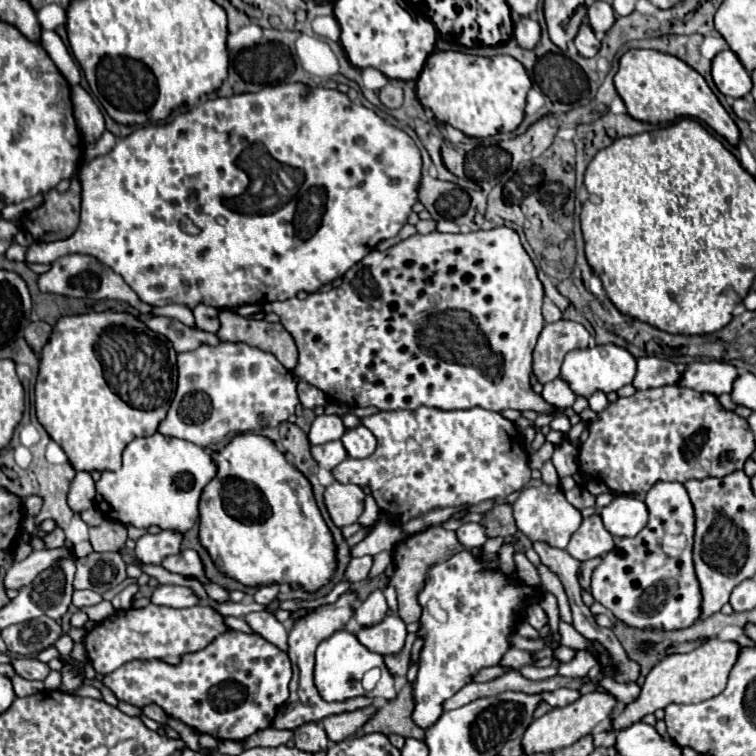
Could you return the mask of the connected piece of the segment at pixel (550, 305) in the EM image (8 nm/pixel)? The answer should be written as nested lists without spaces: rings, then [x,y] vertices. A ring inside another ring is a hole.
[[[544,298],[542,314],[544,314],[544,320],[546,320],[546,322],[558,322],[558,320],[562,320],[562,312],[560,312],[560,308],[558,308],[550,298]]]

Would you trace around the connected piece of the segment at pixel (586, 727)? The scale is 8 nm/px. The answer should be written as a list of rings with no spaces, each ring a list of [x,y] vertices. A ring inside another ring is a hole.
[[[590,692],[590,694],[580,696],[576,702],[568,704],[564,708],[550,710],[542,718],[534,720],[534,724],[530,724],[530,728],[526,730],[526,736],[522,738],[524,752],[526,754],[556,752],[560,748],[566,748],[566,746],[574,744],[578,738],[590,734],[594,730],[594,726],[598,726],[600,722],[608,720],[614,706],[616,706],[616,698],[610,692]]]

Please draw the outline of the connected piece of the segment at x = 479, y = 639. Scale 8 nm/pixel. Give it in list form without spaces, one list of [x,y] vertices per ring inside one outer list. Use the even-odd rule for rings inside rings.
[[[470,548],[454,554],[448,560],[434,562],[426,570],[426,580],[422,590],[418,592],[418,604],[422,608],[420,628],[416,630],[416,638],[424,642],[418,658],[418,678],[414,684],[414,714],[412,720],[420,728],[430,728],[442,714],[442,700],[454,696],[460,688],[472,682],[472,678],[488,666],[498,666],[504,654],[510,650],[510,636],[516,632],[518,622],[524,618],[526,608],[540,604],[542,600],[540,586],[528,586],[516,576],[504,572],[500,560],[484,562],[474,556]]]

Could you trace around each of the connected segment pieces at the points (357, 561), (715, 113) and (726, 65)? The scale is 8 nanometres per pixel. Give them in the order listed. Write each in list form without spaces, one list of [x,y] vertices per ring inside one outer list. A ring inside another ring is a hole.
[[[362,556],[362,558],[352,558],[344,570],[344,580],[354,584],[358,580],[366,580],[372,568],[372,556]]]
[[[628,50],[620,58],[620,68],[614,76],[614,86],[626,104],[626,112],[634,120],[660,124],[660,122],[670,122],[674,118],[688,116],[706,122],[730,144],[738,144],[740,140],[738,126],[724,110],[724,106],[718,102],[716,94],[710,90],[706,80],[676,56],[658,50]]]
[[[724,50],[712,60],[712,78],[716,88],[724,96],[742,98],[752,90],[752,80],[738,56],[732,50]]]

